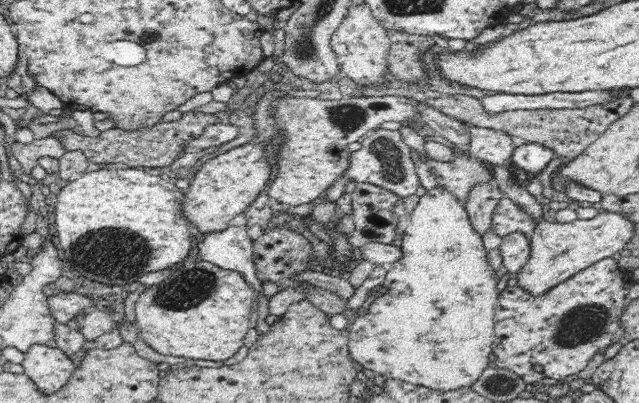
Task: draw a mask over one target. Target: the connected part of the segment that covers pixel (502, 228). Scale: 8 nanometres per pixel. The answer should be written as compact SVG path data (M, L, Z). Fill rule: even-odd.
M507 197L499 200L491 217L490 229L501 239L510 233L530 235L535 228L536 221L513 200Z

